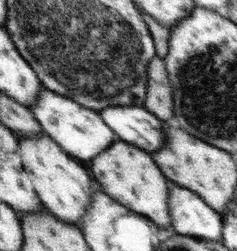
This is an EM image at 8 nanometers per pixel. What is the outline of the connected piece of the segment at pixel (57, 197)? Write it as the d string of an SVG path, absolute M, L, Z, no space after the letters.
M47 133L32 137L18 137L20 157L35 183L36 193L44 203L44 208L62 221L80 227L82 216L90 203L93 176L87 173L87 169L83 167L80 160L74 159Z

